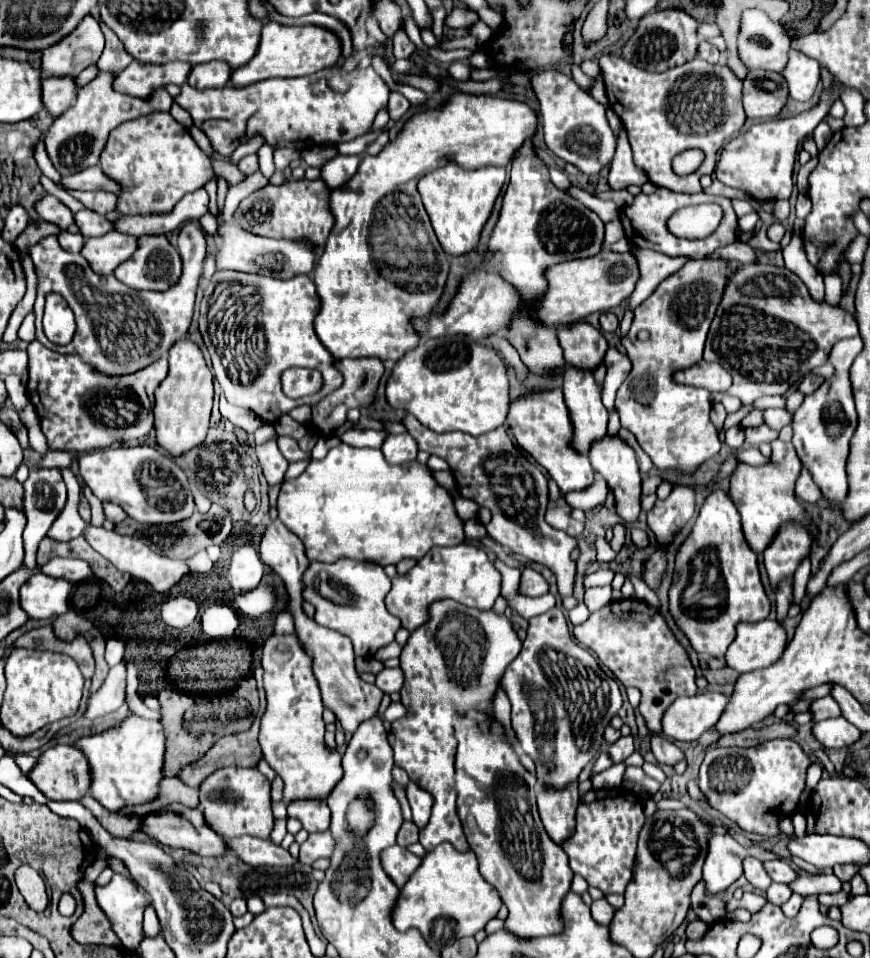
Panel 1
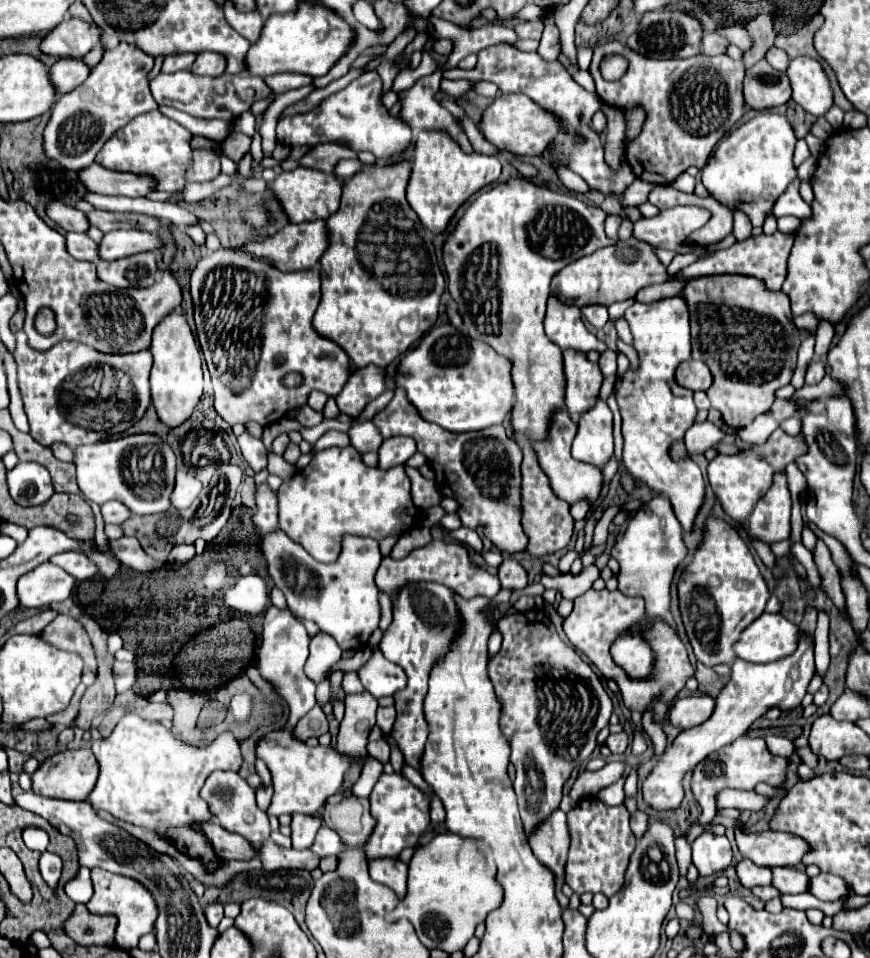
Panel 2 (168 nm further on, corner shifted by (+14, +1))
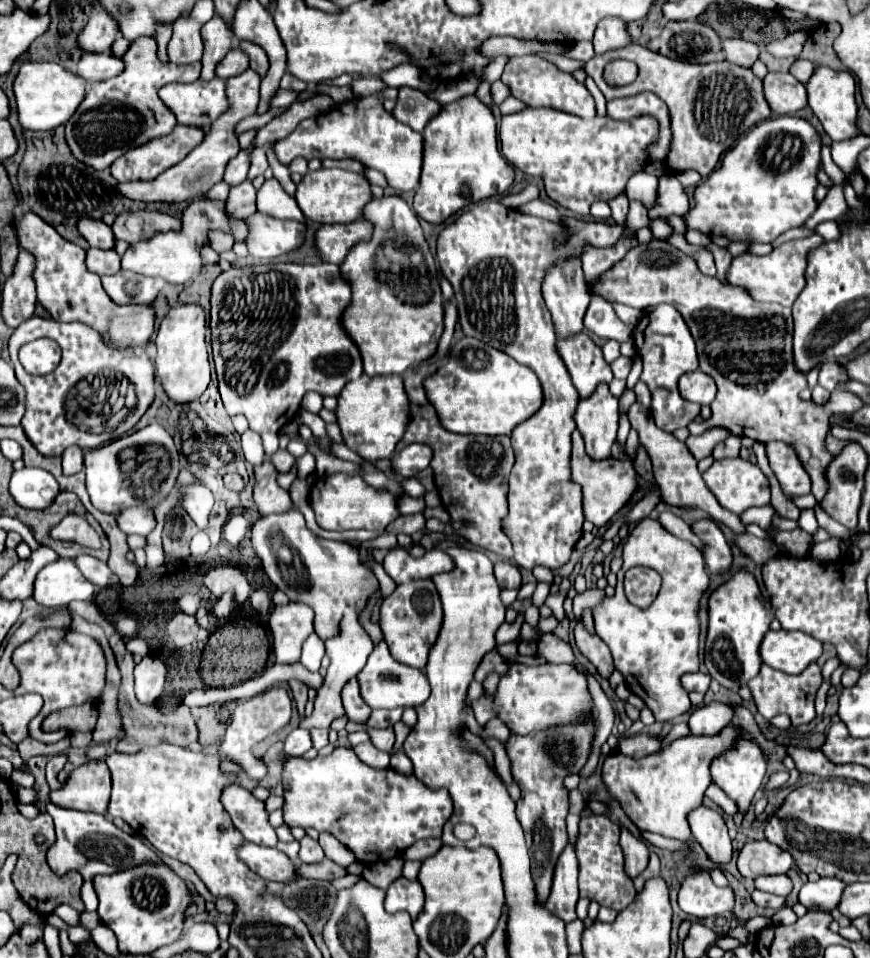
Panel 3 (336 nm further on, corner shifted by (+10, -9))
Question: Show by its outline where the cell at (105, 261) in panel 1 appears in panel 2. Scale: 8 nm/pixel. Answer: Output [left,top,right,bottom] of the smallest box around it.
[99,231,159,261]

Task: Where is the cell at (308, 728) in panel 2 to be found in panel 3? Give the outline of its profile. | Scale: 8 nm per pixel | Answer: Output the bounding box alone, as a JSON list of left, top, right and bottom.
[311,729,329,749]

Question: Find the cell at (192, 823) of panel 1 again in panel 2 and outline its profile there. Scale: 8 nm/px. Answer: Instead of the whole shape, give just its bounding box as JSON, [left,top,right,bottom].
[193,821,255,861]

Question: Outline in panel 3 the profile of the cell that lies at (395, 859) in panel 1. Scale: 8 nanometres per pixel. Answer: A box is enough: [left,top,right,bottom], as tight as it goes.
[385,877,425,919]

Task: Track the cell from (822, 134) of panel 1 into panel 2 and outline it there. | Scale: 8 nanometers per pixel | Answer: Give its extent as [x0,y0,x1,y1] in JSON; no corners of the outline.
[797,157,817,180]

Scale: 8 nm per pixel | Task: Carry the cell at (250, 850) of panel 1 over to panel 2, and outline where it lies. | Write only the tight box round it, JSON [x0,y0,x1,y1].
[255,841,319,869]

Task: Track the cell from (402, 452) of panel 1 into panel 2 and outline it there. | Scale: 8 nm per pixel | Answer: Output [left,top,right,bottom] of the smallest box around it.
[379,437,415,469]

